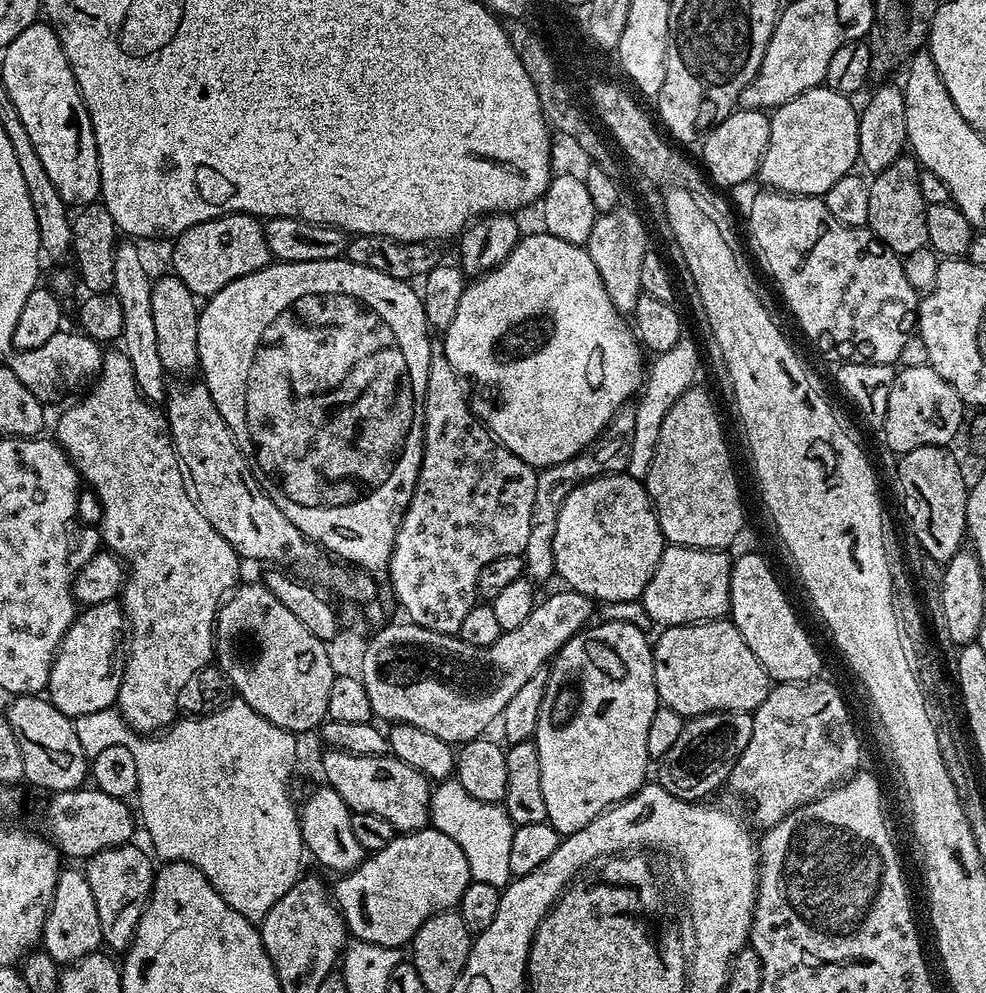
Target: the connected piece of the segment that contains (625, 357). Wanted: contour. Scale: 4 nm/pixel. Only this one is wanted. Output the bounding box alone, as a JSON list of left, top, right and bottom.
[442,230,646,470]

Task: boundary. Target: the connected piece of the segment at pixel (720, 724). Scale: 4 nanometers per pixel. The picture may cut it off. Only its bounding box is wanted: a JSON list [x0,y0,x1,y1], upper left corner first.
[654,712,752,801]

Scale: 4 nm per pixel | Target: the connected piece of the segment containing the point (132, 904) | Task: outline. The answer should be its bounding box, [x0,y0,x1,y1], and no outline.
[82,842,153,954]

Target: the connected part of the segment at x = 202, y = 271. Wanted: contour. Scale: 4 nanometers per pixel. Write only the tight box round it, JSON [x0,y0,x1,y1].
[171,212,274,298]

